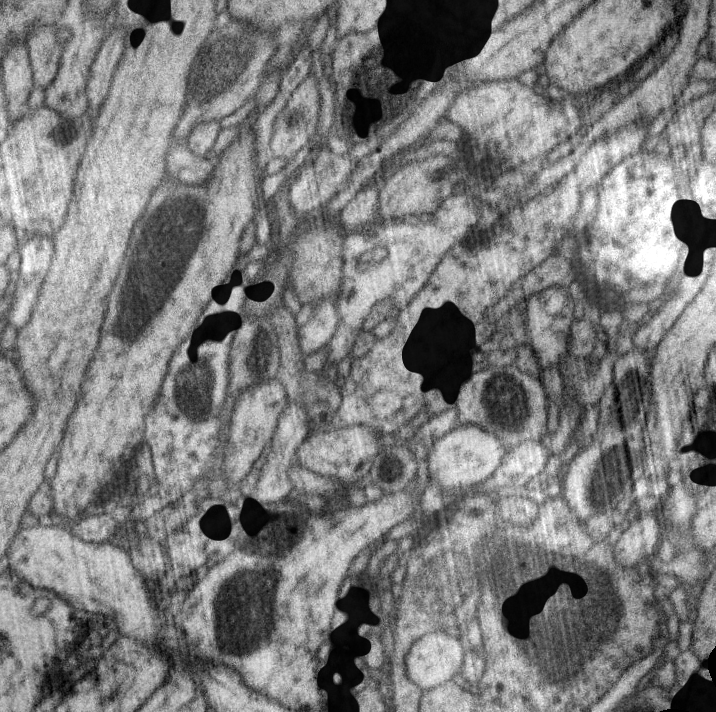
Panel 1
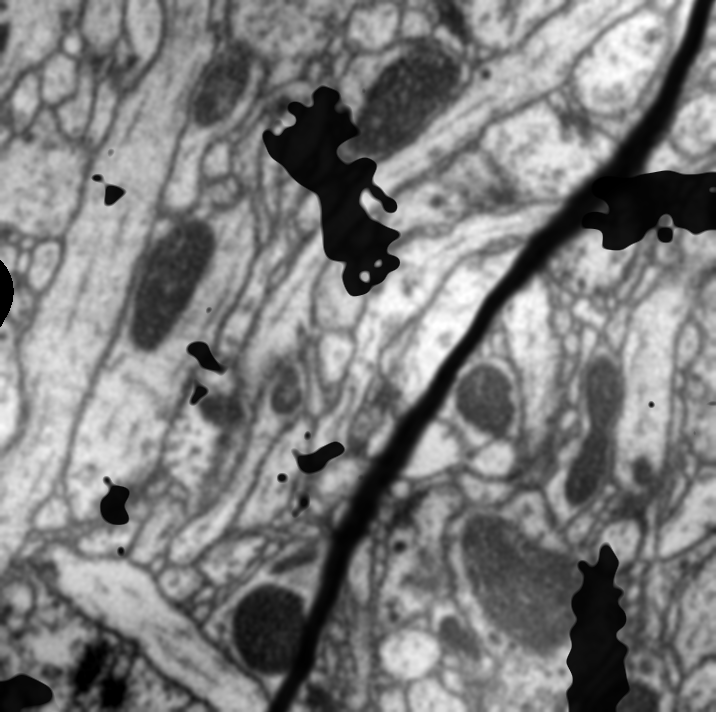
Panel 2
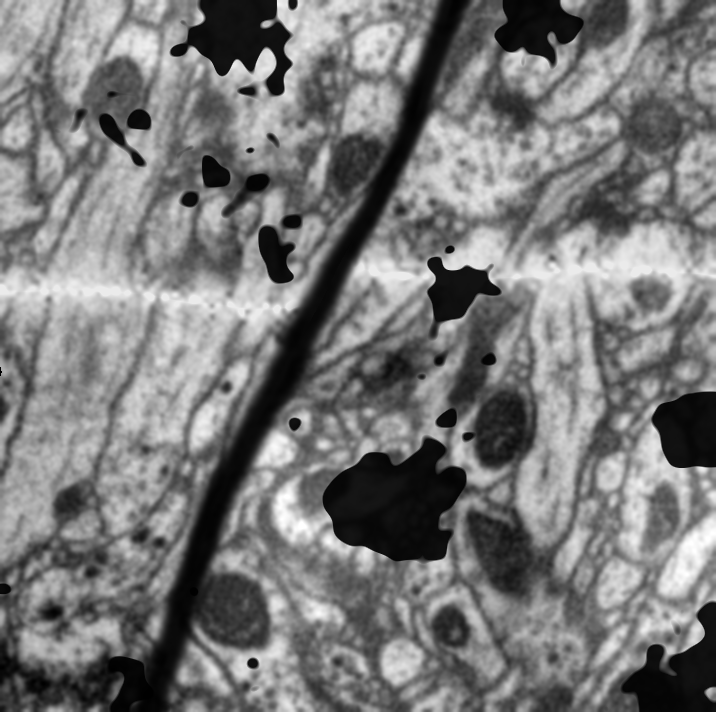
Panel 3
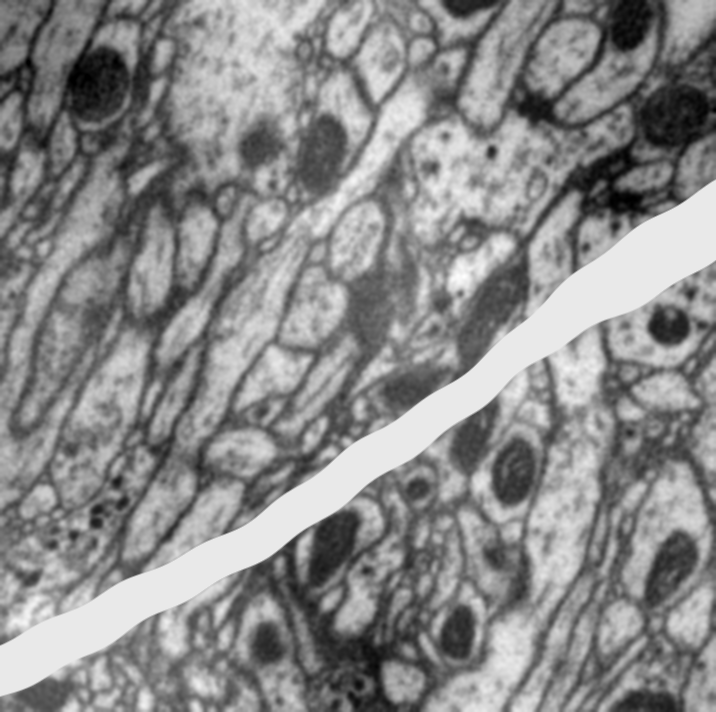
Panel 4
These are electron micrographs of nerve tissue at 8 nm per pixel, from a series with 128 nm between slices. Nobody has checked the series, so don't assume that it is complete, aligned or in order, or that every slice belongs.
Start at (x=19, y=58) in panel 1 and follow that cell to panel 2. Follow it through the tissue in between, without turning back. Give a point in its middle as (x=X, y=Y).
(x=24, y=101)

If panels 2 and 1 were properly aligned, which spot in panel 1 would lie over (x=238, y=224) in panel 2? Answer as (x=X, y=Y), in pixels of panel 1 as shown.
(x=223, y=214)

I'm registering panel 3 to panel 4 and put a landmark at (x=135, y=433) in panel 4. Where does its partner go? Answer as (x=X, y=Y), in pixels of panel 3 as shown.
(x=188, y=458)

